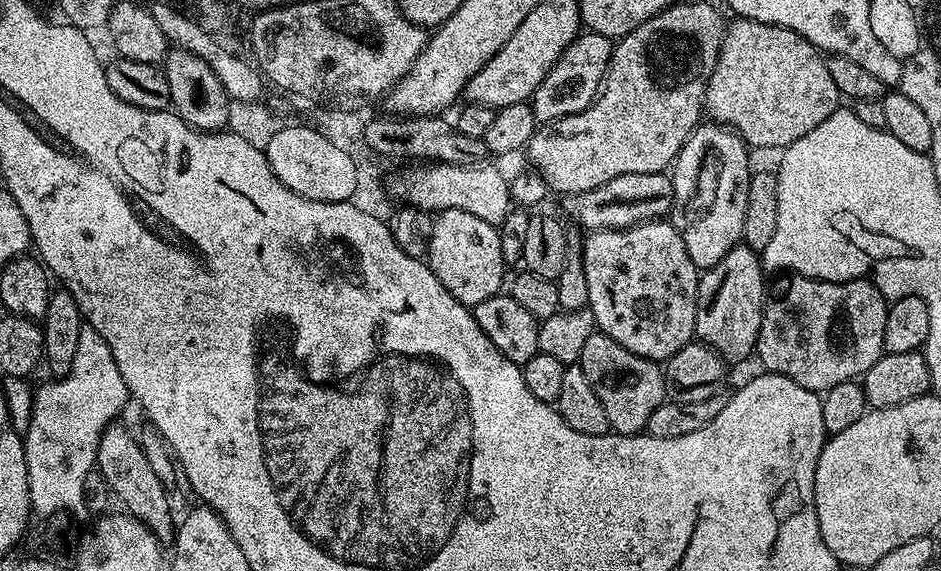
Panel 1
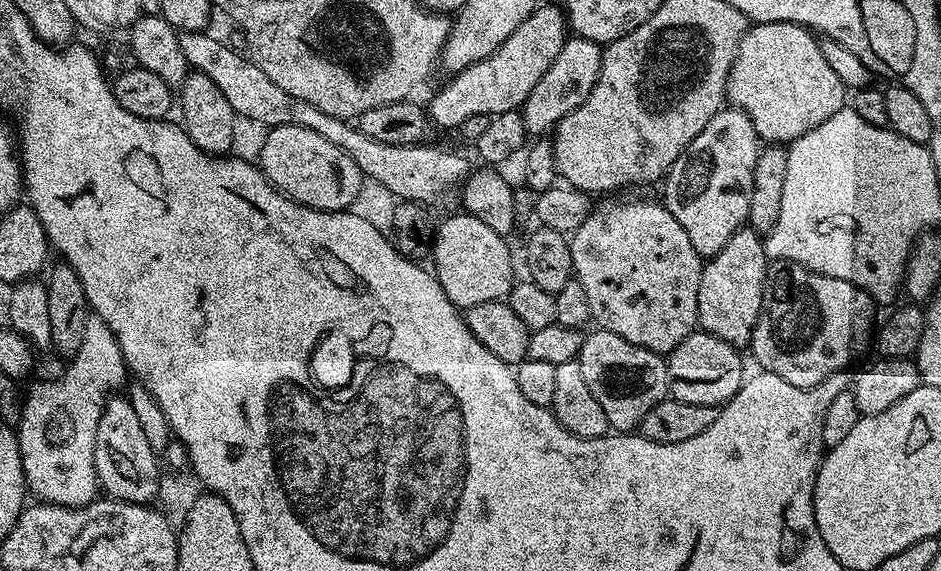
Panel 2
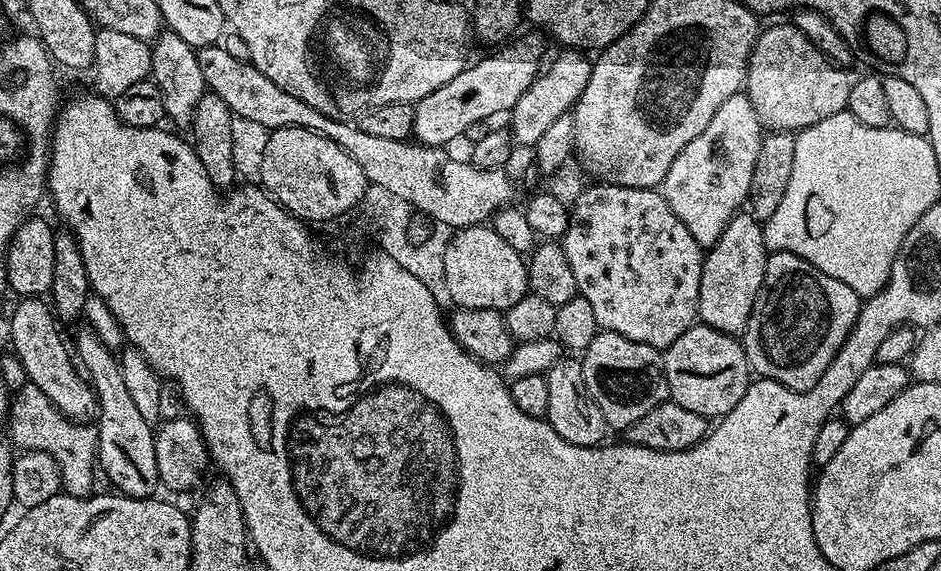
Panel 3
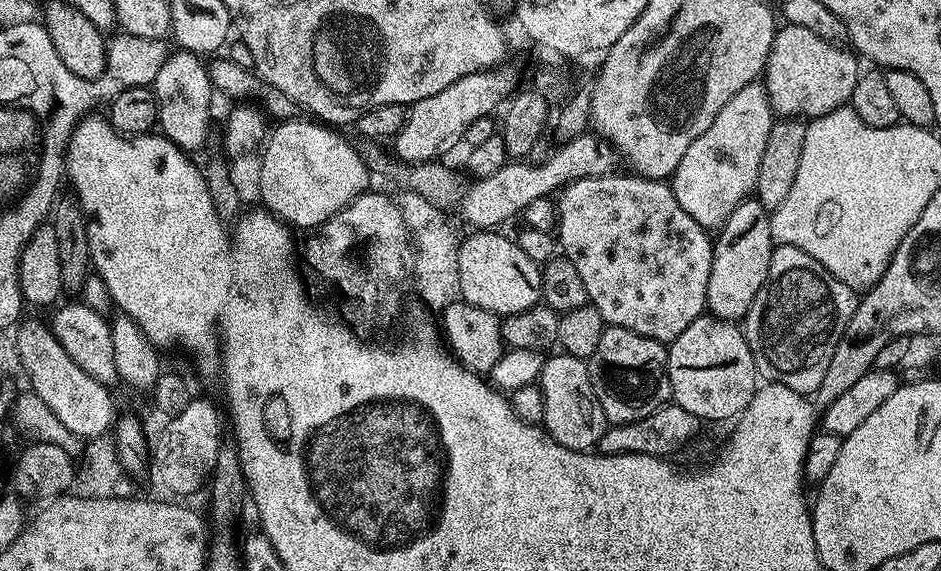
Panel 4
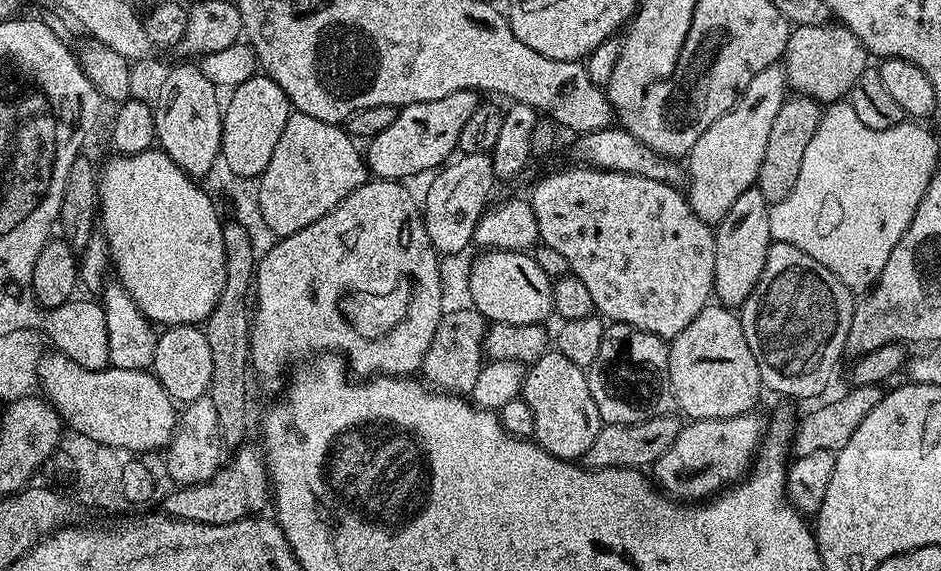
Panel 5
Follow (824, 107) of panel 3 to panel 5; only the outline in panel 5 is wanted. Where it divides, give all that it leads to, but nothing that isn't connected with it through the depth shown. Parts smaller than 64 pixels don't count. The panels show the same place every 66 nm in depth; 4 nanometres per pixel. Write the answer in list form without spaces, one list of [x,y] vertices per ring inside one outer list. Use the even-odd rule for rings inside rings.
[[[839,22],[793,27],[782,57],[787,87],[793,93],[809,96],[824,106],[843,101],[854,82],[858,82],[858,74],[862,74],[869,64],[868,49],[849,28]]]

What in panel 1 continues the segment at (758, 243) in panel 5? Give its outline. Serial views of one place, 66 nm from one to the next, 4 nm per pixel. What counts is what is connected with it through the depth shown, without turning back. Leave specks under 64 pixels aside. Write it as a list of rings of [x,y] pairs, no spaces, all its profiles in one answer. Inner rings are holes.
[[[741,242],[722,258],[722,262],[718,262],[718,266],[707,269],[698,282],[695,339],[707,344],[729,365],[746,359],[748,355],[751,357],[756,351],[766,299],[764,275],[766,269],[761,257]]]

